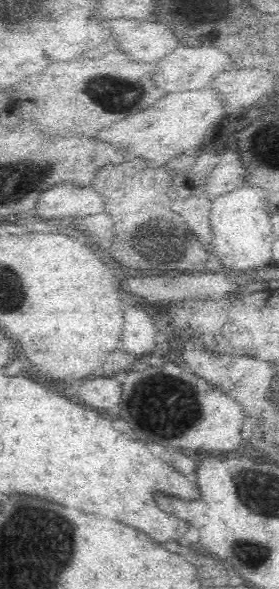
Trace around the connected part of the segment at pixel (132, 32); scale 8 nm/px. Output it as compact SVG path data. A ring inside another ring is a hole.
M113 19L107 21L113 37L121 41L121 49L135 61L159 61L179 47L179 37L165 23L137 21L137 19Z

